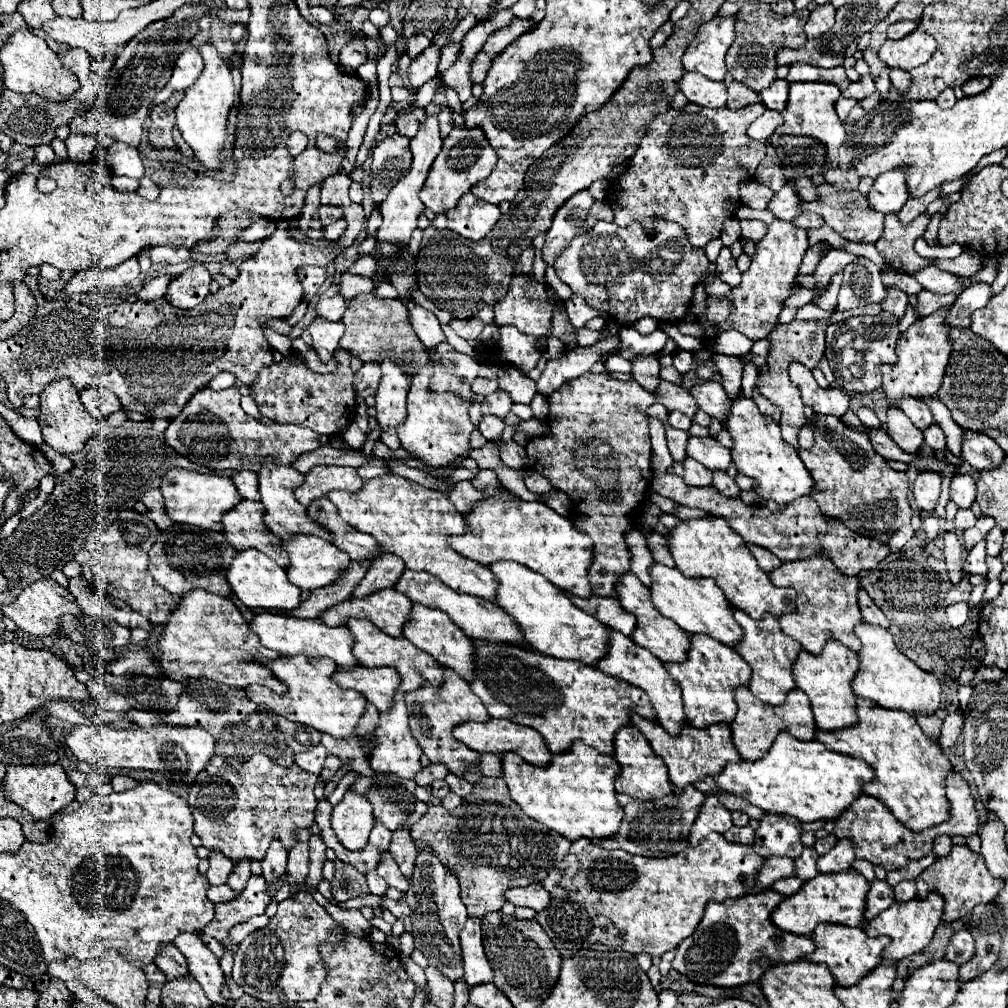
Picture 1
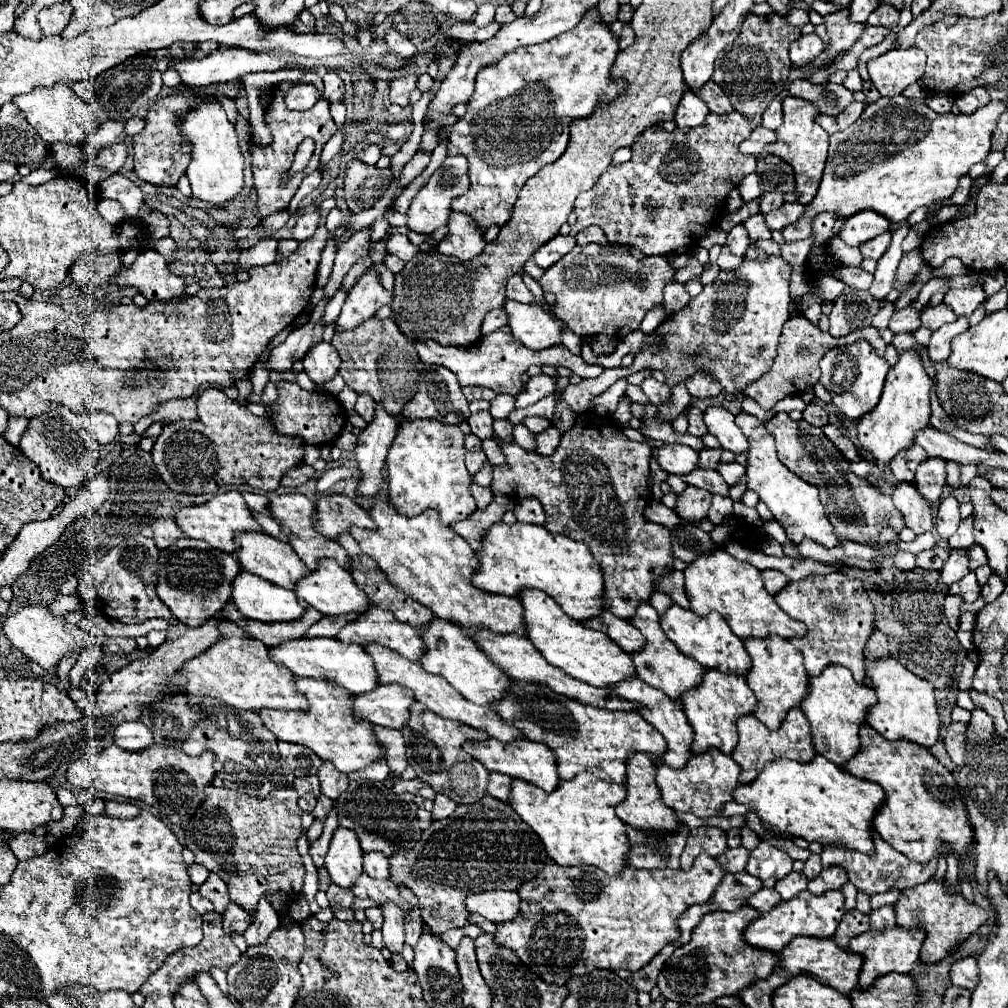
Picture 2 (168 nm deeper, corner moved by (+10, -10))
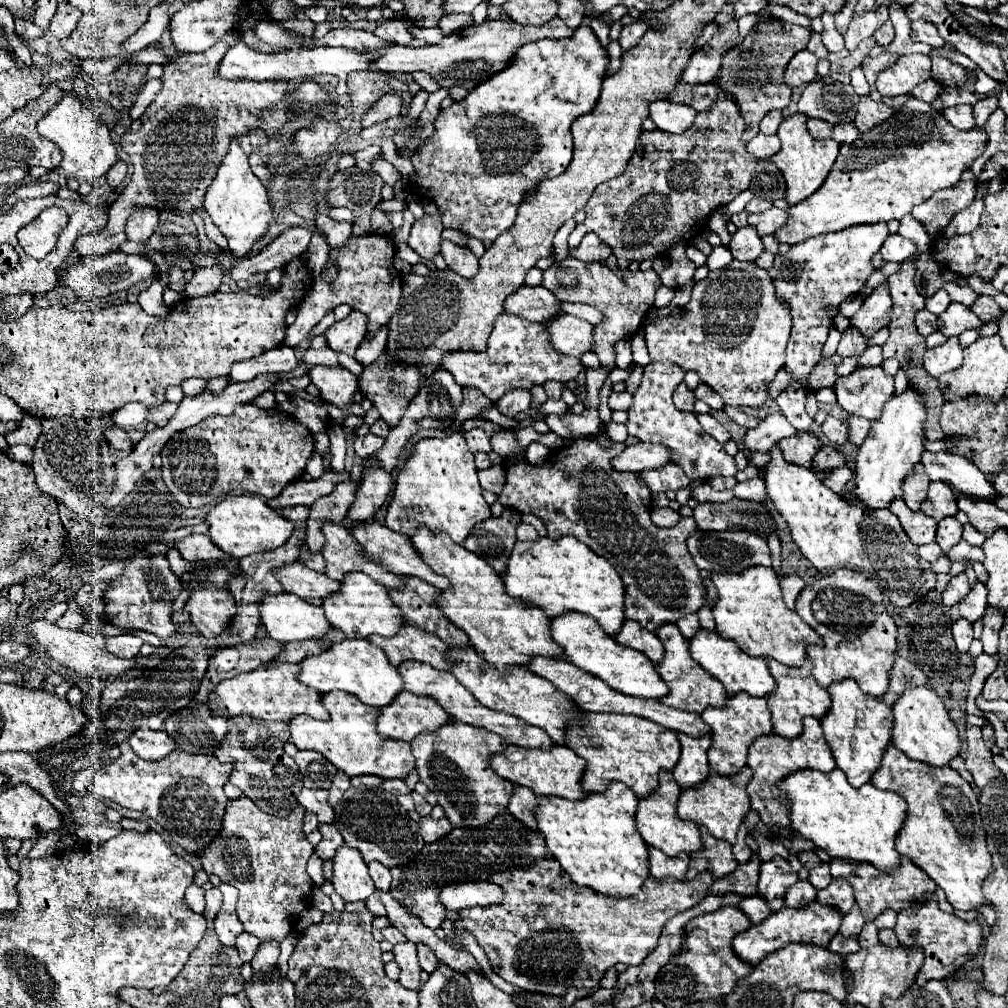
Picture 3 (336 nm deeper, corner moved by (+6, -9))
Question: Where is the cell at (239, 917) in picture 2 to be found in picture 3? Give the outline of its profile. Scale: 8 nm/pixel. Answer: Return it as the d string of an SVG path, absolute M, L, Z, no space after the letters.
M242 933L242 935L238 935L236 949L238 949L240 959L242 959L244 963L250 963L252 957L254 957L254 953L258 951L258 945L260 945L260 941L258 941L254 935L250 935L250 933Z

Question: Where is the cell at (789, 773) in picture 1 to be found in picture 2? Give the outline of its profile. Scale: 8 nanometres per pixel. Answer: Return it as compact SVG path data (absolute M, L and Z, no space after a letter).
M816 754L806 764L788 758L766 762L754 782L736 786L734 802L750 806L752 812L774 826L780 834L800 836L824 846L844 844L852 850L870 854L874 850L870 822L876 814L874 810L878 810L884 802L884 790L876 782L860 780L838 768L828 758Z

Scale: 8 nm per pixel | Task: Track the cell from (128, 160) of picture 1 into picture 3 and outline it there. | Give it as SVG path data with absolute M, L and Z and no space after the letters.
M134 209L126 225L126 235L134 243L148 243L148 239L158 231L158 223L156 209Z

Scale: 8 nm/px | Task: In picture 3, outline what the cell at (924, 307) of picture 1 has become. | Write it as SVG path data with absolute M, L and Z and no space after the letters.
M950 303L950 307L938 317L938 325L946 337L954 337L966 329L980 329L984 323L978 317L974 317L974 313L970 313L968 307L960 303Z

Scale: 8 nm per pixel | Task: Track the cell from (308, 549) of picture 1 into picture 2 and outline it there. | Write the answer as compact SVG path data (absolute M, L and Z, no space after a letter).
M320 558L316 570L308 572L306 578L296 582L294 594L300 600L304 600L308 606L320 610L324 616L336 616L336 614L346 614L346 612L366 612L370 606L368 596L354 584L350 572L338 566L330 558Z

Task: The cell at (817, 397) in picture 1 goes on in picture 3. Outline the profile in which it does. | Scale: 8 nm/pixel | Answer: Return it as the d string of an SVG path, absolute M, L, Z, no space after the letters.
M828 417L824 421L824 425L822 425L822 431L828 437L828 441L832 441L836 447L842 447L846 443L846 439L848 439L848 425L846 425L846 421L842 423L836 417Z

